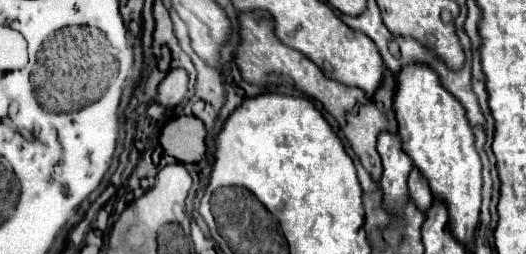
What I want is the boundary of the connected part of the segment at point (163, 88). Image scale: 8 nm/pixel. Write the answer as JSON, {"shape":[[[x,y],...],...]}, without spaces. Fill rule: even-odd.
{"shape":[[[173,69],[161,81],[157,89],[157,103],[165,109],[173,109],[187,97],[187,73],[183,69]]]}

